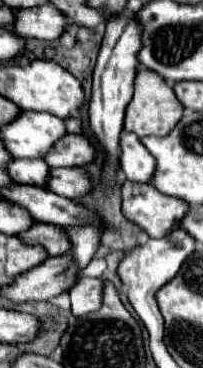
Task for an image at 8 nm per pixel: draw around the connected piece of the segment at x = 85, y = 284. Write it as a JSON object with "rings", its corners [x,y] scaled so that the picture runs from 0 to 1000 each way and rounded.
{"rings":[[[384,755],[384,766],[335,788],[355,815],[355,853],[414,859],[473,848],[502,821],[502,761],[493,755]]]}

